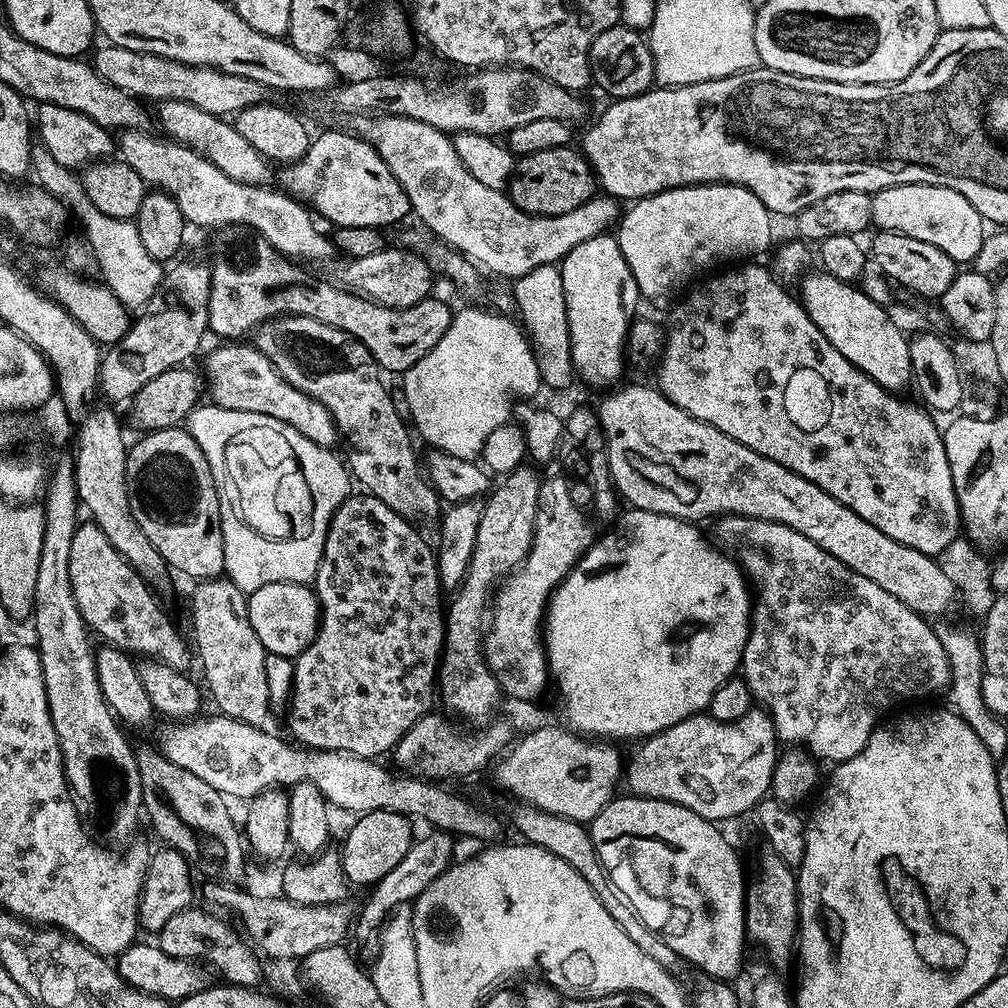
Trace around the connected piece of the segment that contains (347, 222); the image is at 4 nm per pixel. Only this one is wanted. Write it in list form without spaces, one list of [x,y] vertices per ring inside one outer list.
[[[351,131],[322,133],[317,140],[315,137],[309,143],[306,154],[302,154],[299,160],[293,160],[283,165],[279,171],[279,187],[288,195],[307,205],[317,217],[325,216],[336,228],[366,226],[367,228],[388,230],[391,224],[396,224],[399,220],[410,216],[406,190],[402,190],[402,186],[398,182],[398,178],[394,178],[390,166],[386,166],[386,162],[382,162],[378,150],[374,146],[370,146],[370,142],[366,142],[361,136],[355,135]]]

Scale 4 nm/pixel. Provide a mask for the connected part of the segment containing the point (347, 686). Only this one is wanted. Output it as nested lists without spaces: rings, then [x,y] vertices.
[[[351,494],[351,495],[350,495],[350,496],[348,496],[348,497],[346,497],[346,498],[345,498],[345,501],[344,501],[344,502],[342,502],[342,504],[341,504],[341,505],[340,505],[340,506],[339,506],[339,508],[338,508],[338,510],[337,510],[337,511],[336,511],[336,512],[335,512],[335,514],[334,514],[334,515],[333,515],[333,516],[332,516],[332,521],[331,521],[331,522],[330,522],[330,526],[329,526],[329,527],[328,527],[328,533],[327,533],[327,534],[326,534],[326,542],[325,542],[325,543],[324,543],[324,549],[323,549],[323,550],[322,550],[322,558],[321,558],[321,559],[320,559],[320,561],[319,561],[319,562],[318,562],[318,570],[317,570],[317,571],[316,571],[316,578],[315,578],[315,581],[314,581],[314,591],[315,591],[315,593],[316,593],[316,600],[317,600],[317,601],[318,601],[318,602],[319,602],[319,604],[320,604],[320,627],[319,627],[319,628],[317,628],[317,630],[316,630],[316,637],[314,637],[314,638],[313,638],[313,640],[312,640],[312,641],[311,641],[311,642],[310,642],[310,646],[306,646],[306,650],[305,650],[305,651],[304,651],[304,652],[301,652],[301,653],[300,653],[300,655],[299,655],[299,656],[297,656],[297,657],[295,657],[295,660],[294,660],[294,663],[295,663],[295,666],[296,666],[296,669],[295,669],[295,670],[294,670],[294,682],[293,682],[293,683],[292,683],[292,695],[291,695],[291,697],[290,697],[290,707],[289,707],[289,708],[288,708],[288,709],[287,709],[287,711],[288,711],[288,710],[289,710],[289,712],[288,712],[288,728],[289,728],[289,730],[290,730],[290,731],[292,731],[292,736],[293,736],[293,737],[292,737],[292,736],[291,736],[291,739],[292,739],[292,740],[293,740],[293,741],[295,741],[295,743],[296,743],[296,744],[297,744],[297,745],[300,745],[300,746],[303,746],[303,747],[306,747],[306,748],[314,748],[314,749],[316,749],[316,751],[318,751],[318,752],[352,752],[352,753],[353,753],[353,754],[354,754],[354,755],[356,755],[356,756],[367,756],[367,757],[369,757],[369,758],[380,758],[380,755],[382,755],[382,754],[383,754],[383,752],[388,752],[388,753],[391,753],[391,752],[392,752],[392,751],[393,751],[393,749],[395,749],[395,747],[396,747],[396,744],[397,744],[397,742],[398,742],[398,741],[400,741],[400,739],[401,739],[401,738],[403,738],[403,736],[405,736],[405,735],[406,735],[406,733],[408,733],[408,731],[409,731],[409,730],[410,730],[410,726],[414,726],[414,722],[418,722],[418,721],[419,721],[419,720],[421,720],[421,719],[422,719],[422,718],[423,718],[423,716],[426,716],[426,715],[429,715],[429,712],[430,712],[430,709],[431,709],[431,708],[428,708],[428,707],[430,707],[430,706],[431,706],[431,704],[432,704],[432,698],[433,698],[433,702],[434,702],[434,697],[435,697],[435,696],[436,696],[436,695],[437,695],[437,692],[438,692],[438,673],[439,673],[439,670],[440,670],[440,664],[441,664],[441,656],[443,656],[443,654],[444,654],[444,651],[445,651],[445,644],[444,644],[444,636],[445,636],[445,613],[444,613],[444,612],[443,612],[443,611],[442,611],[442,606],[441,606],[441,610],[440,610],[440,596],[441,596],[441,597],[442,597],[442,589],[441,589],[441,587],[440,587],[440,575],[439,575],[439,574],[438,574],[438,570],[437,570],[437,569],[436,569],[436,553],[435,553],[435,551],[434,551],[434,548],[433,548],[433,545],[431,545],[431,546],[430,546],[430,545],[428,545],[428,544],[427,544],[427,542],[426,542],[426,541],[424,541],[424,540],[423,540],[423,538],[422,538],[422,537],[420,537],[420,532],[419,532],[419,530],[418,530],[418,529],[416,529],[416,528],[419,528],[419,527],[417,527],[417,525],[416,525],[416,524],[415,524],[415,523],[412,523],[412,522],[409,522],[409,521],[407,521],[407,520],[405,520],[405,519],[404,519],[404,517],[402,517],[402,516],[400,516],[400,515],[399,515],[399,514],[398,514],[398,513],[397,513],[397,512],[395,512],[395,511],[394,511],[394,510],[390,510],[390,506],[386,506],[386,502],[382,502],[382,501],[381,501],[381,500],[379,500],[379,499],[378,499],[378,498],[374,498],[374,497],[373,497],[373,496],[369,496],[369,495],[367,495],[367,494],[359,494],[359,495],[360,495],[360,496],[357,496],[357,494]]]

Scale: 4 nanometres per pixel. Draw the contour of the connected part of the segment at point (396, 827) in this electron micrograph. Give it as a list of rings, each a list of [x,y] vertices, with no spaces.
[[[386,809],[365,812],[357,820],[360,821],[349,830],[348,837],[344,840],[344,848],[342,847],[344,877],[352,886],[373,886],[406,857],[406,852],[410,850],[414,841],[413,821],[402,813],[389,812]]]

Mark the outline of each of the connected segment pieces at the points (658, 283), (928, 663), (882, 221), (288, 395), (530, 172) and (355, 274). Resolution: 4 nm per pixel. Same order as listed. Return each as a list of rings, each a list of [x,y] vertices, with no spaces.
[[[688,184],[685,188],[671,188],[647,196],[645,200],[635,201],[629,208],[632,209],[629,212],[627,209],[621,215],[614,235],[630,273],[634,276],[634,282],[637,283],[639,295],[652,304],[664,304],[672,299],[675,301],[676,292],[683,293],[693,283],[691,280],[695,276],[703,277],[721,266],[728,266],[745,258],[759,257],[756,256],[759,252],[773,247],[773,213],[766,206],[762,206],[755,194],[737,184]]]
[[[727,515],[719,521],[720,536],[724,539],[723,547],[738,561],[744,570],[744,575],[750,581],[758,599],[754,604],[752,627],[748,629],[748,641],[744,647],[742,661],[742,678],[752,691],[752,699],[757,705],[763,706],[771,716],[776,727],[777,741],[788,743],[788,746],[799,746],[807,750],[817,761],[832,760],[843,762],[854,758],[866,746],[873,730],[889,715],[891,708],[904,704],[907,700],[924,700],[927,696],[936,696],[940,691],[947,689],[952,683],[952,671],[946,650],[942,646],[937,629],[931,628],[925,617],[910,610],[894,594],[886,594],[882,586],[870,582],[870,578],[862,578],[850,566],[838,562],[834,554],[826,554],[822,546],[814,546],[806,534],[798,534],[798,530],[790,530],[790,526],[770,522],[769,520],[755,520],[749,516]]]
[[[899,184],[875,193],[872,198],[872,224],[886,232],[918,238],[918,242],[930,242],[930,246],[946,250],[946,254],[958,262],[971,262],[978,250],[982,250],[986,235],[984,217],[970,206],[966,198],[962,198],[962,194],[933,184]]]
[[[224,342],[221,348],[216,348],[204,360],[203,375],[206,377],[206,388],[210,393],[211,403],[220,408],[230,410],[246,410],[250,414],[266,414],[270,418],[278,418],[289,428],[298,430],[310,442],[314,442],[319,448],[335,449],[338,444],[336,424],[332,421],[332,415],[314,398],[302,394],[262,354],[260,349],[248,342]]]
[[[575,147],[538,150],[537,153],[521,155],[506,189],[506,195],[524,212],[532,216],[557,216],[570,214],[582,202],[597,195],[598,185],[590,162],[583,151]]]
[[[385,246],[377,254],[360,259],[349,259],[336,270],[335,281],[349,291],[359,292],[379,304],[391,308],[409,308],[429,299],[432,288],[433,265],[421,253],[403,246]]]

